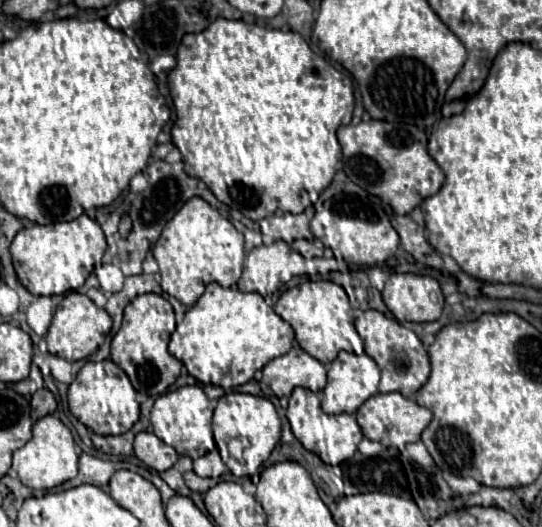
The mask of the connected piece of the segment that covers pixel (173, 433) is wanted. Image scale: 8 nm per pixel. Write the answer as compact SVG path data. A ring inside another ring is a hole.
M185 385L175 391L169 391L161 395L153 409L151 409L151 425L153 433L171 445L179 455L187 455L191 459L203 457L211 449L217 449L215 435L211 433L211 417L215 415L213 403L207 399L203 389L199 385Z

